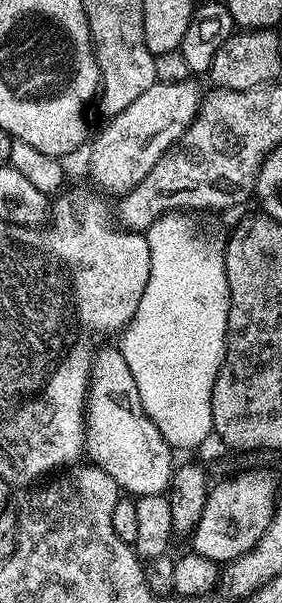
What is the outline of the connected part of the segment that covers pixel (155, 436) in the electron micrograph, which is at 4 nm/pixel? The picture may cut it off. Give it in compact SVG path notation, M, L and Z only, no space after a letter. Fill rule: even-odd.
M117 346L106 347L99 355L97 352L93 356L86 392L84 424L84 451L87 456L90 454L89 462L95 467L104 469L104 473L108 473L108 477L112 477L112 481L116 481L123 492L134 497L161 495L169 488L172 448L167 445L156 425L146 415L144 405L140 401L140 389L136 389L136 377L132 377L132 369L128 369L128 361L124 361Z

